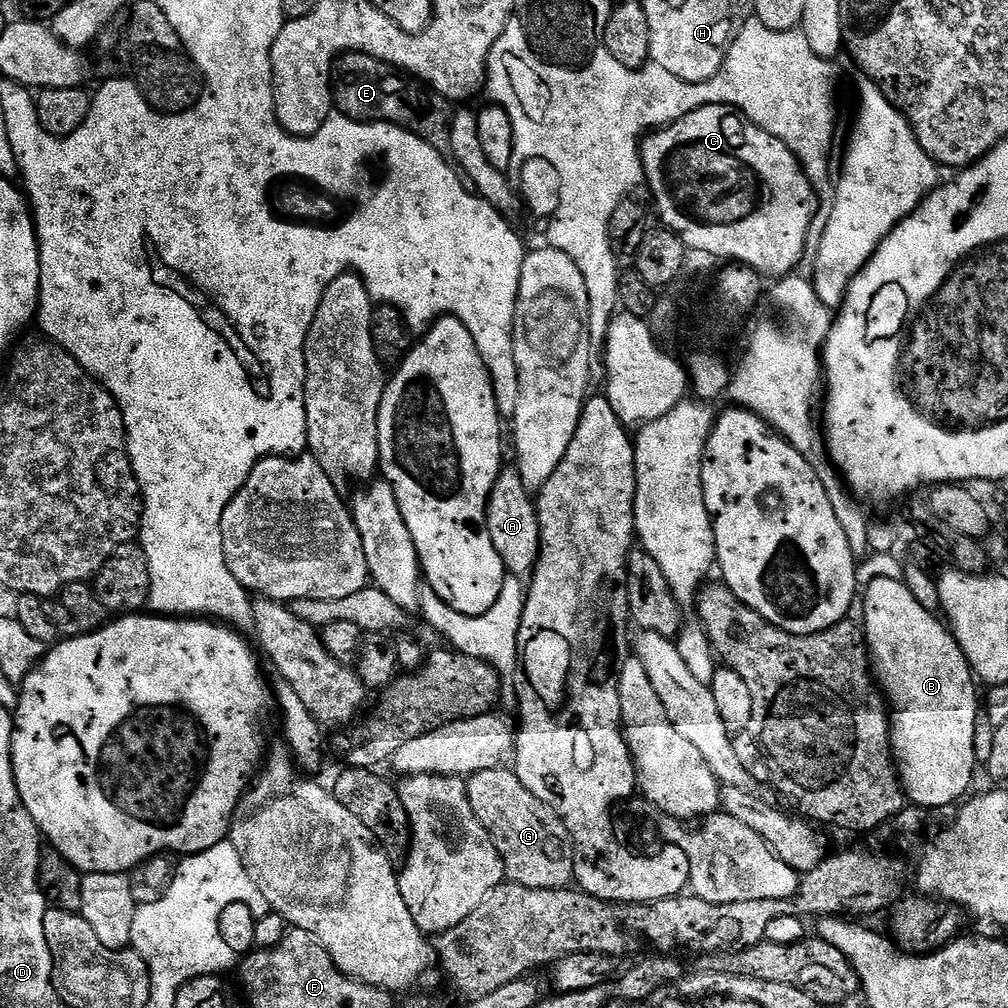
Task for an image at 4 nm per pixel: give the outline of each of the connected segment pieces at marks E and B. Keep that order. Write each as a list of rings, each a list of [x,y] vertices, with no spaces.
[[[346,52],[334,65],[332,73],[332,98],[335,107],[352,122],[387,122],[401,128],[407,128],[409,132],[425,140],[434,150],[448,154],[452,151],[452,118],[454,115],[453,101],[438,95],[431,86],[425,86],[417,82],[413,77],[391,68],[386,62],[382,62],[373,56],[367,56],[361,52]]]
[[[885,574],[882,578],[871,580],[863,589],[862,600],[863,596],[864,638],[868,642],[868,654],[875,679],[892,711],[892,758],[896,761],[900,786],[905,797],[921,810],[944,808],[952,803],[955,805],[969,795],[968,787],[972,784],[972,775],[978,771],[974,758],[978,684],[973,677],[972,668],[949,625],[936,612],[926,610],[926,606],[918,602],[918,598],[914,598],[903,579],[895,580],[892,574]]]

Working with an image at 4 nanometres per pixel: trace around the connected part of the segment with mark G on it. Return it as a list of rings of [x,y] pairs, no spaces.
[[[511,767],[482,770],[467,777],[470,806],[492,835],[494,846],[504,863],[507,879],[514,884],[538,890],[567,888],[576,879],[576,847],[572,845],[560,815],[542,798],[534,798]]]

